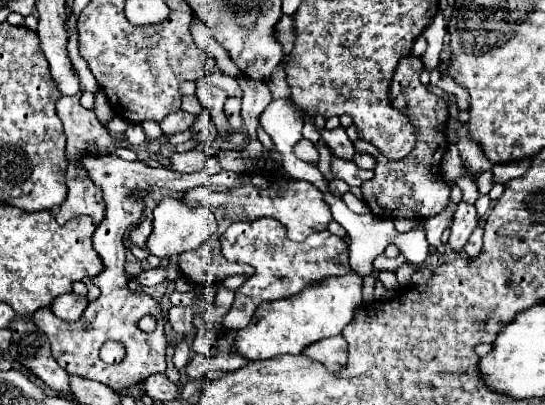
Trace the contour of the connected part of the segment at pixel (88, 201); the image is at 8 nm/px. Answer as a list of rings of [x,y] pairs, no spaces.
[[[67,163],[65,185],[67,199],[57,209],[57,223],[67,223],[71,217],[77,215],[89,215],[95,221],[95,225],[99,225],[105,217],[101,189],[87,177],[87,171],[81,167],[81,163]]]

